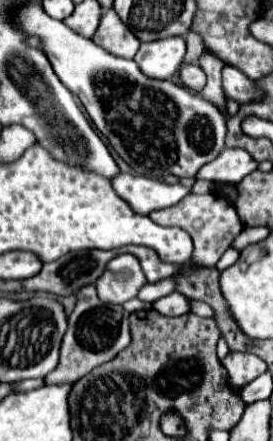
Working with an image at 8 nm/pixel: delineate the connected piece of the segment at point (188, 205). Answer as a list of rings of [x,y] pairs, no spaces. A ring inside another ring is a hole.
[[[191,192],[179,204],[151,212],[149,218],[157,220],[159,226],[177,226],[191,236],[194,250],[189,264],[195,268],[215,268],[221,254],[231,246],[235,236],[243,230],[243,224],[239,220],[233,204],[227,204],[227,200],[219,200],[219,196],[215,192],[207,192],[207,194]]]

